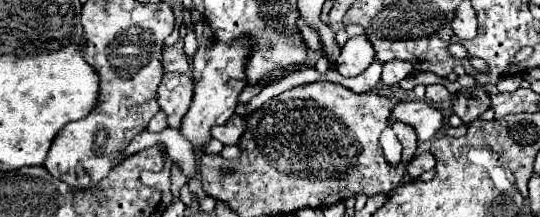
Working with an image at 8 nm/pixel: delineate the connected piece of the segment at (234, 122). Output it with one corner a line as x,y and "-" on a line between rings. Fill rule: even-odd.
233,115
225,125
217,125
211,129
211,137
219,139
223,145
237,145
239,137
243,135
243,131
247,129
245,117

